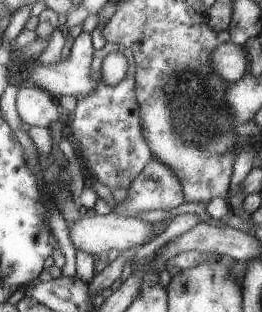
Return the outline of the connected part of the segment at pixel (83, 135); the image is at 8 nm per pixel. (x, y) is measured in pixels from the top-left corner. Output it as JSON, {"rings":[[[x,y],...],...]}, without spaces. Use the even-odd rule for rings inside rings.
{"rings":[[[106,43],[103,48],[96,50],[90,70],[92,78],[96,81],[96,89],[88,95],[78,96],[76,107],[69,120],[72,137],[77,150],[81,153],[84,165],[91,175],[107,186],[111,192],[117,188],[127,190],[153,156],[144,137],[142,114],[137,100],[137,69],[136,56],[129,47]],[[111,52],[121,52],[129,64],[125,78],[114,88],[103,84],[103,74],[101,74],[103,62]]]}

